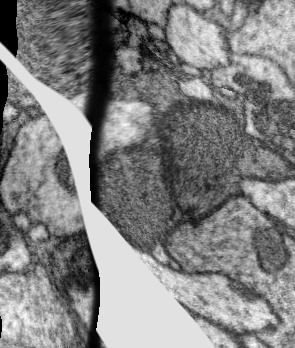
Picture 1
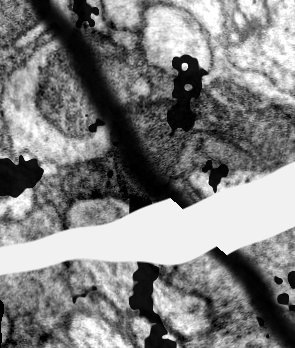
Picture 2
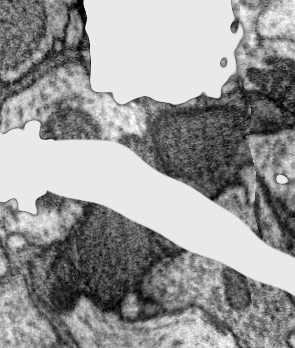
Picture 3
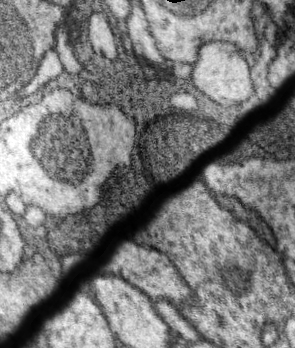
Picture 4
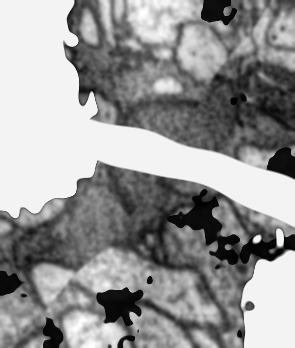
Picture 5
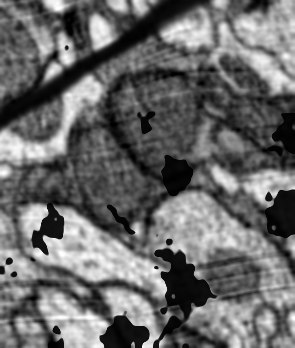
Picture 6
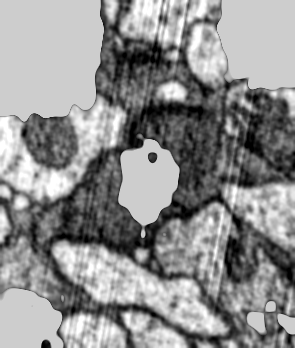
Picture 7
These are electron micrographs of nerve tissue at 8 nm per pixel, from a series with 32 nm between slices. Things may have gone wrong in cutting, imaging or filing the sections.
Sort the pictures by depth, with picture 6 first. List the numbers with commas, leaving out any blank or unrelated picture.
6, 2, 4, 5, 7, 1, 3

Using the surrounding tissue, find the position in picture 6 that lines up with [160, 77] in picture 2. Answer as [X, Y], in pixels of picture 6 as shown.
[171, 53]

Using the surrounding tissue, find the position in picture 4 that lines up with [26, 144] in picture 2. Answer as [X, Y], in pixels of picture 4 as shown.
[12, 185]

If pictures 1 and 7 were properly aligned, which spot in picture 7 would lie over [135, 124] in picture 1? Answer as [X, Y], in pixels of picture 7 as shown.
[120, 131]

